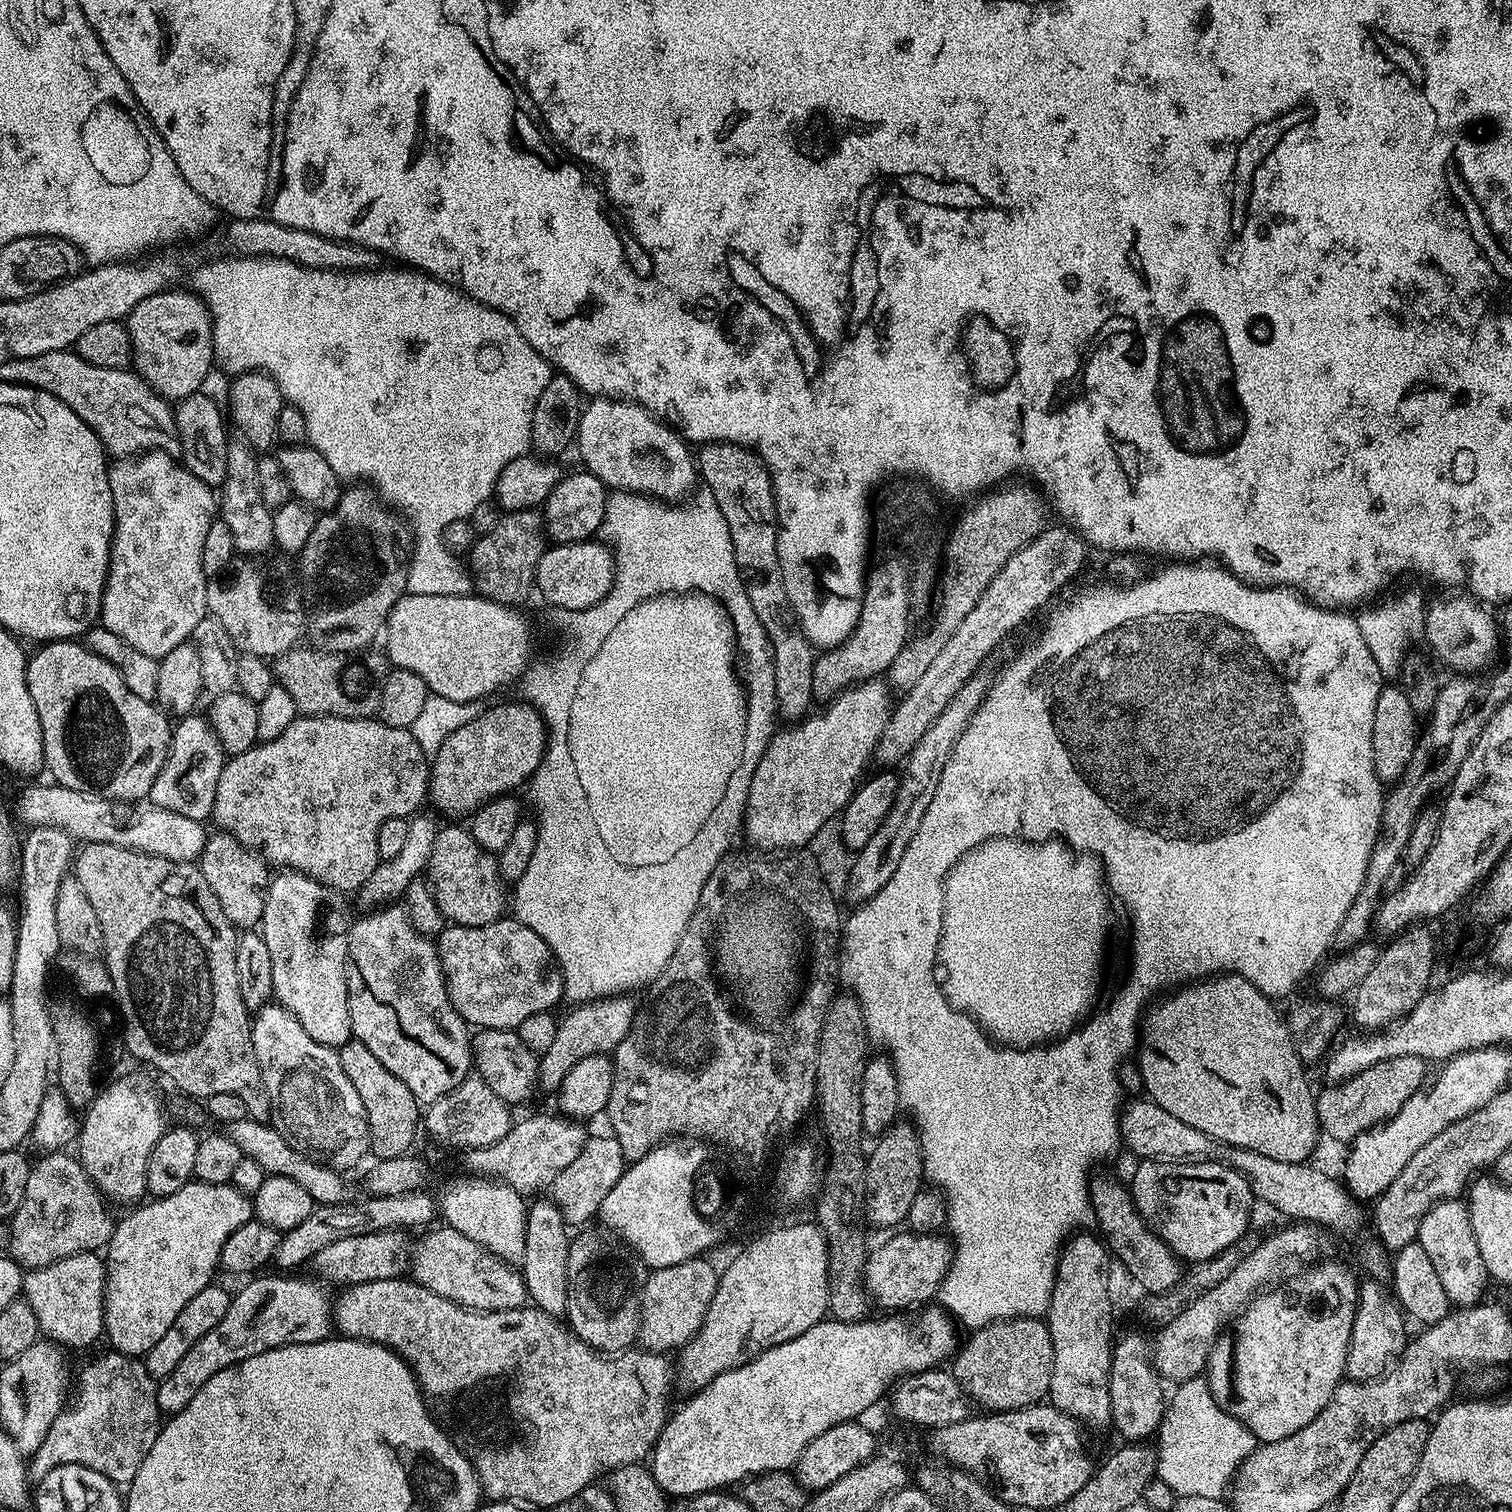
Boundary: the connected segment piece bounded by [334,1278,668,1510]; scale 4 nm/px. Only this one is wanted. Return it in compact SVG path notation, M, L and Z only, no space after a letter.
M393 1278L391 1280L375 1280L374 1282L362 1282L361 1284L349 1284L343 1289L344 1292L336 1300L336 1312L334 1308L334 1328L336 1328L341 1337L350 1340L367 1340L369 1344L381 1344L383 1348L388 1348L392 1352L396 1352L401 1357L404 1363L411 1369L411 1374L415 1379L415 1383L421 1396L430 1405L430 1411L432 1413L432 1419L444 1429L445 1432L451 1434L456 1443L462 1446L462 1451L466 1459L472 1463L472 1469L476 1472L476 1477L479 1480L483 1495L487 1497L489 1501L494 1500L515 1500L517 1502L527 1502L529 1504L535 1504L544 1510L551 1510L558 1502L564 1502L566 1498L572 1498L574 1494L581 1492L583 1488L589 1487L593 1483L592 1478L595 1476L596 1466L598 1464L606 1464L608 1468L613 1466L619 1466L621 1464L635 1464L643 1461L645 1457L649 1455L650 1449L655 1445L657 1438L660 1437L660 1431L666 1423L666 1411L664 1412L664 1398L666 1396L666 1388L668 1386L668 1372L666 1370L666 1364L664 1362L665 1357L657 1354L651 1350L629 1350L609 1358L607 1355L595 1352L590 1346L586 1346L578 1339L578 1337L572 1335L571 1331L565 1330L561 1323L554 1318L550 1318L550 1314L546 1314L542 1310L533 1308L531 1306L521 1306L519 1308L511 1308L510 1310L498 1310L497 1312L477 1312L475 1310L469 1310L460 1307L459 1304L450 1302L446 1298L442 1298L438 1294L431 1292L426 1286L416 1283L415 1279L407 1278L408 1280L400 1280L401 1278Z

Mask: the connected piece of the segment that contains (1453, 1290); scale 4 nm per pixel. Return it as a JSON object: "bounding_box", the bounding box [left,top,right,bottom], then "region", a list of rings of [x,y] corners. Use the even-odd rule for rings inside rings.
{"bounding_box":[1416,1199,1490,1306],"region":[[[1459,1199],[1442,1200],[1421,1219],[1416,1240],[1426,1250],[1431,1265],[1442,1284],[1449,1305],[1471,1306],[1481,1303],[1484,1287],[1490,1284],[1482,1254],[1478,1254],[1478,1242],[1474,1238],[1470,1208],[1467,1203],[1459,1204]]]}

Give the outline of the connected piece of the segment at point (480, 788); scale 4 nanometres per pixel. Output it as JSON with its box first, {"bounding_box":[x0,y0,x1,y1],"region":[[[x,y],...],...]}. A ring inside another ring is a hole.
{"bounding_box":[427,703,546,816],"region":[[[525,703],[496,704],[493,708],[485,707],[480,716],[464,726],[459,726],[441,742],[441,746],[430,760],[427,799],[440,812],[448,816],[464,816],[476,812],[486,802],[499,796],[515,793],[516,787],[527,785],[536,772],[541,757],[544,756],[546,729],[539,713]]]}

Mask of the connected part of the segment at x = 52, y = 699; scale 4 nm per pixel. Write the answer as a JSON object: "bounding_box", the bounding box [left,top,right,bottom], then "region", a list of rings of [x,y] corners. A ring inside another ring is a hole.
{"bounding_box":[26,639,173,801],"region":[[[75,639],[53,640],[37,648],[40,649],[28,656],[26,682],[38,710],[44,762],[47,771],[52,771],[51,779],[70,790],[92,792],[107,800],[143,801],[170,755],[173,725],[169,717],[152,700],[138,698],[122,682],[122,674],[83,643]]]}

